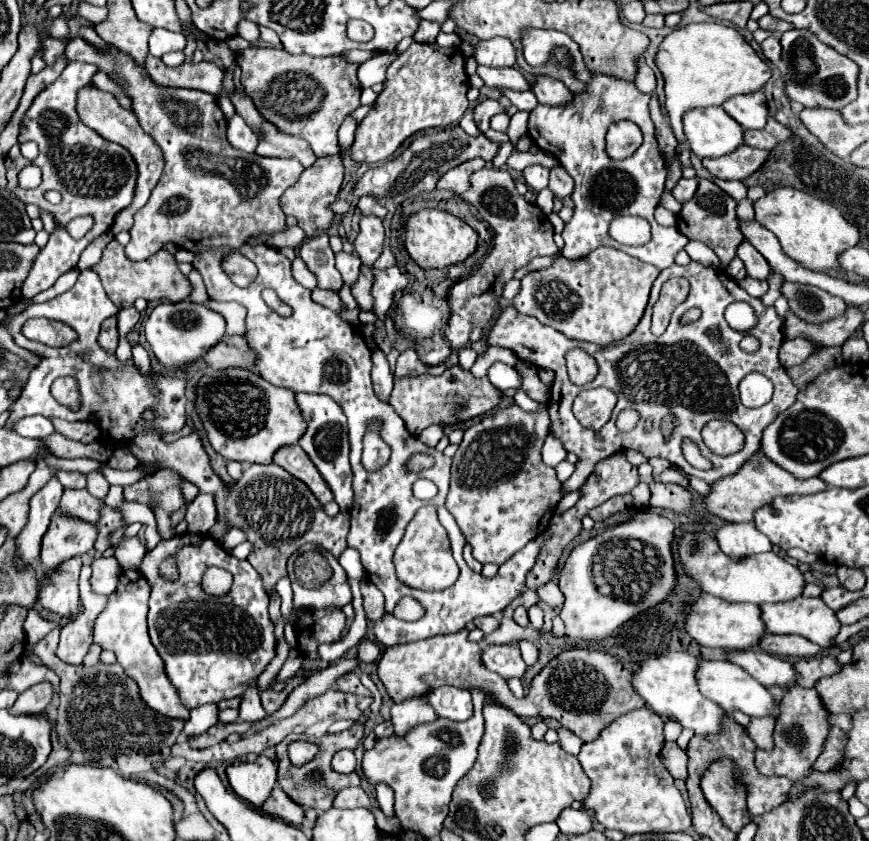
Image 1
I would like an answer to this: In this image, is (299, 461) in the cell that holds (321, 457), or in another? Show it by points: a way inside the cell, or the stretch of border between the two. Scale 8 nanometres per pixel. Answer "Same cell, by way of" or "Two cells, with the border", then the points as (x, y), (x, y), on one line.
Two cells, with the border (298, 444), (310, 456), (316, 469), (328, 482), (329, 488), (333, 491), (334, 501)

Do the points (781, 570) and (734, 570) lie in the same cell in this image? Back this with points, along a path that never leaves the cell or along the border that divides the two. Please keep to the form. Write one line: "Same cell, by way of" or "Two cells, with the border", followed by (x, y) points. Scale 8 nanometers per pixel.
Same cell, by way of (758, 579)

